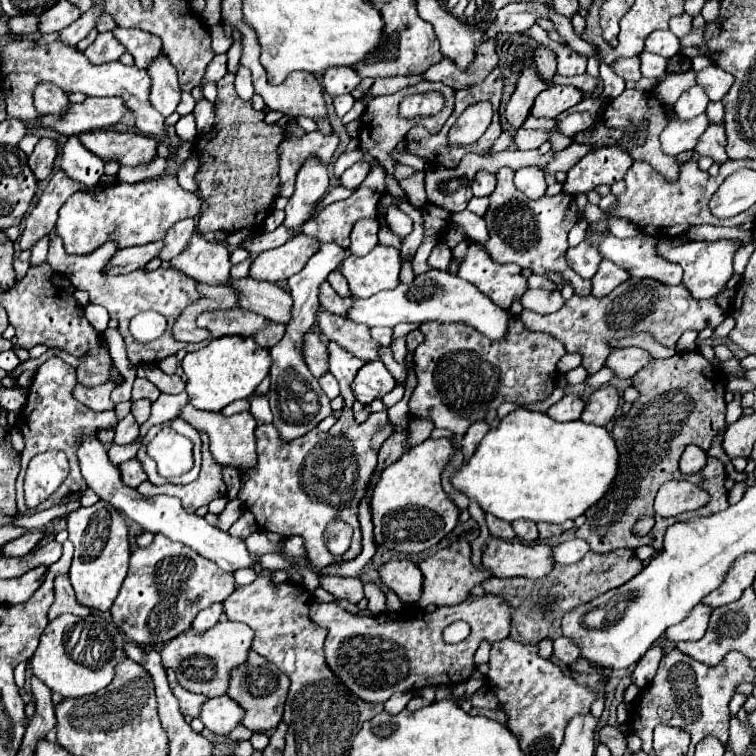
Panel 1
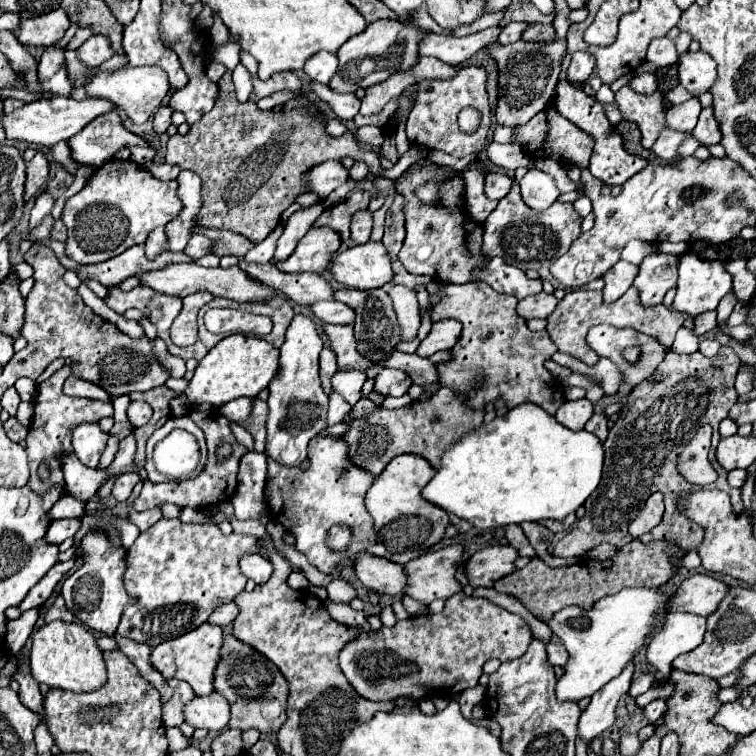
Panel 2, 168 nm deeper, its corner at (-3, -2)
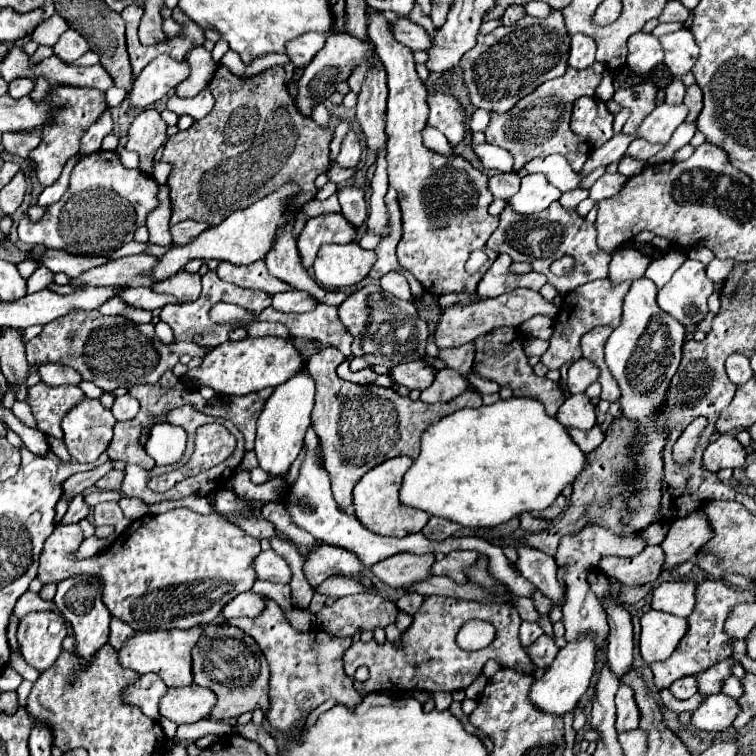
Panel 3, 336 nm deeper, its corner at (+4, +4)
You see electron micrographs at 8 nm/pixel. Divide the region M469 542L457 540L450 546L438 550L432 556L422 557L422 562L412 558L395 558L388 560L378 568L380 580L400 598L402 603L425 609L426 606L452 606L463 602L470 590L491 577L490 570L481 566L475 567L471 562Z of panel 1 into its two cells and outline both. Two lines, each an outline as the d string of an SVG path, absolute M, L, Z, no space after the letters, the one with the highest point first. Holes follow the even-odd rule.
M457 540L450 546L438 550L432 556L422 557L422 562L416 560L416 566L423 574L422 595L415 606L425 609L426 606L452 606L463 602L470 594L470 590L491 577L490 570L481 566L475 567L471 562L471 547L469 542Z
M412 558L388 560L378 568L380 580L400 598L402 603L415 605L422 595L423 574Z

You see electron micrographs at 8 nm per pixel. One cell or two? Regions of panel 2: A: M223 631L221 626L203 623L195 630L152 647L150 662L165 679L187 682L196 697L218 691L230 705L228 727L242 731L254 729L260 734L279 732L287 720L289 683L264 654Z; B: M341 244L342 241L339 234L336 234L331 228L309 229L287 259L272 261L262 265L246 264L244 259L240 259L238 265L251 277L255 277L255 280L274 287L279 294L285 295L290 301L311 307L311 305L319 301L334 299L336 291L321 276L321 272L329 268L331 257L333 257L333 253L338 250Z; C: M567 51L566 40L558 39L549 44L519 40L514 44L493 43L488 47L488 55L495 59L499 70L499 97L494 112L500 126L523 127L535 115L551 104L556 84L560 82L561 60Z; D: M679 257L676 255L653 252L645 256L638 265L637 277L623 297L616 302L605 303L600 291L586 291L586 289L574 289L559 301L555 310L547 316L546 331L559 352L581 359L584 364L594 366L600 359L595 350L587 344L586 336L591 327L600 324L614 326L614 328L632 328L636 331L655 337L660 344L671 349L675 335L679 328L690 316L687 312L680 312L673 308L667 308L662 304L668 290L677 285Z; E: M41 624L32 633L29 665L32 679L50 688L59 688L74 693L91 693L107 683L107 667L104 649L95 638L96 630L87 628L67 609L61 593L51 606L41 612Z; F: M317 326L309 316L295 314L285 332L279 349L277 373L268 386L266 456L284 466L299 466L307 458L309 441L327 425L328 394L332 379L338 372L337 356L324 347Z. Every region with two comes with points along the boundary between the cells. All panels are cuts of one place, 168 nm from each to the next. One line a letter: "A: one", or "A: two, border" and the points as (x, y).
A: two, border (224, 632), (221, 655), (214, 670), (213, 687), (216, 690)
B: two, border (271, 263), (280, 271), (286, 273), (320, 273)
C: one
D: two, border (635, 284), (640, 301), (643, 304), (654, 305), (660, 303)
E: two, border (76, 620), (64, 621), (62, 619), (54, 619), (43, 623)
F: two, border (324, 347), (320, 350), (317, 364), (319, 367), (320, 384), (327, 395)

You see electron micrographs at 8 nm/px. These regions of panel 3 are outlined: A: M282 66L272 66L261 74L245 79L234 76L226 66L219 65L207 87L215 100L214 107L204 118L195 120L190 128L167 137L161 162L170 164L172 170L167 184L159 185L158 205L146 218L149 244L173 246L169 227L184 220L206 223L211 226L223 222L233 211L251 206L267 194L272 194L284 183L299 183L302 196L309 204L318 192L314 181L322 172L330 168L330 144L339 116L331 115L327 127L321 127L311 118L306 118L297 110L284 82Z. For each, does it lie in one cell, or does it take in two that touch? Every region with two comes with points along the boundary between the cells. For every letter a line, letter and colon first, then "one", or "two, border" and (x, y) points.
A: two, border (167, 184), (170, 202), (169, 222), (171, 224)

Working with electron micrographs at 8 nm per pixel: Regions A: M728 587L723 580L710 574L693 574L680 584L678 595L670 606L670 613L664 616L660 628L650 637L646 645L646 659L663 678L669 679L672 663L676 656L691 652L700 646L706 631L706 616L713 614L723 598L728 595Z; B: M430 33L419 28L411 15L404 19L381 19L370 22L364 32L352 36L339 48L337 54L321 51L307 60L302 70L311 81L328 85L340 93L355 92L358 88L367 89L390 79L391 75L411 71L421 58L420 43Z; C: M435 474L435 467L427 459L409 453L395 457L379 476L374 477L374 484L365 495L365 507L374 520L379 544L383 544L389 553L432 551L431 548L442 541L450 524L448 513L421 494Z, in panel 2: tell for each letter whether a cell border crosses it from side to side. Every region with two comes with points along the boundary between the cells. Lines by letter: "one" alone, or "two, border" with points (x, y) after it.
A: two, border (670, 612), (688, 611), (705, 617)
B: two, border (336, 54), (338, 60), (337, 70), (327, 84)
C: one

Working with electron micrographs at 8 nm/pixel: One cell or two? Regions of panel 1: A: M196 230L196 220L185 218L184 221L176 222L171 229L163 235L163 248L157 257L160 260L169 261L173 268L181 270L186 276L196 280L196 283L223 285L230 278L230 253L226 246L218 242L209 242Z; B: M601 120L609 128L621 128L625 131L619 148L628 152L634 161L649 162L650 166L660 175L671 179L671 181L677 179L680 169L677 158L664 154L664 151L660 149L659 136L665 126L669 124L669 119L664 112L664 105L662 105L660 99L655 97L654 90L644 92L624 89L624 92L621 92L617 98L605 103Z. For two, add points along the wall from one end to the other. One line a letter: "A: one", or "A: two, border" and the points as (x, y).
A: two, border (196, 230), (189, 237), (183, 249), (176, 256), (168, 260)
B: one

